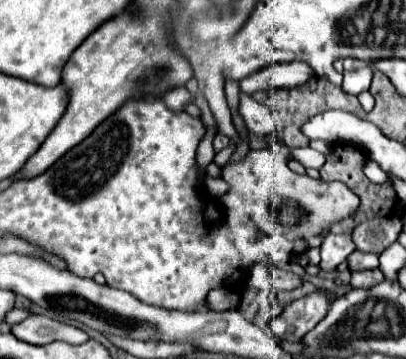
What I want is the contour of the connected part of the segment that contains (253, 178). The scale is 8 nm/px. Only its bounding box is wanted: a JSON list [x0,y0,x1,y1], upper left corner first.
[223,149,359,249]

